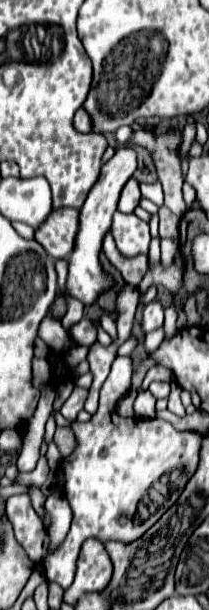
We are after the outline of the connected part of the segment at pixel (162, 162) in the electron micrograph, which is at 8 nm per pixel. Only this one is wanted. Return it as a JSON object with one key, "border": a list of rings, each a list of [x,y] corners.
{"border":[[[135,128],[135,136],[133,136],[133,144],[143,146],[151,152],[153,164],[157,168],[157,176],[163,184],[163,192],[165,192],[165,206],[177,214],[183,216],[187,206],[183,202],[181,196],[181,186],[183,186],[183,174],[181,174],[181,156],[179,156],[179,146],[181,146],[181,130],[165,130],[161,134],[153,134],[153,132],[145,132]]]}

